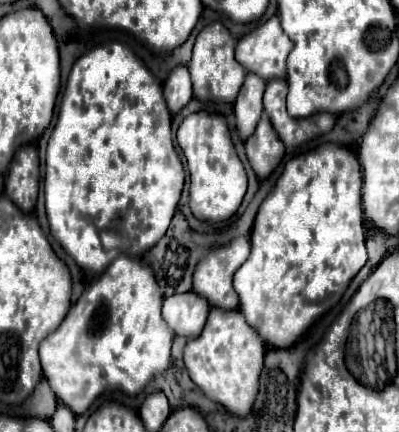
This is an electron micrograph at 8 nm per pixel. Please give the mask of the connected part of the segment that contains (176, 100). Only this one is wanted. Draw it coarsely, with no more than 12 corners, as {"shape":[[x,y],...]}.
{"shape":[[184,64],[164,82],[172,114],[192,98],[192,80]]}

